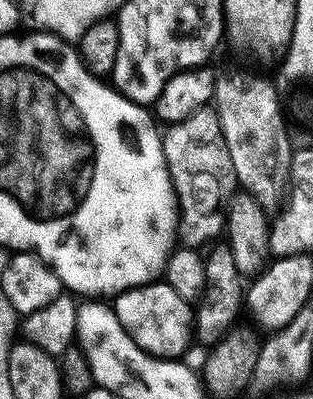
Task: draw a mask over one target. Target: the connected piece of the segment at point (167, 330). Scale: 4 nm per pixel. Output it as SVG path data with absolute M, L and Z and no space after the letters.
M152 281L143 287L134 287L128 291L123 291L120 295L114 296L113 310L117 321L121 321L123 332L133 340L143 352L155 356L157 359L178 360L179 355L187 351L187 345L193 335L193 307L188 300L181 297L181 293L176 293L165 281Z

